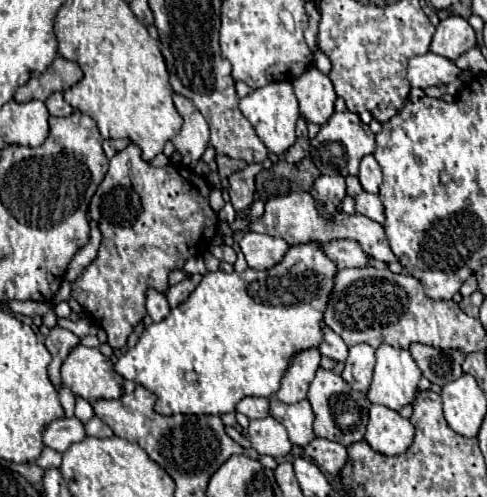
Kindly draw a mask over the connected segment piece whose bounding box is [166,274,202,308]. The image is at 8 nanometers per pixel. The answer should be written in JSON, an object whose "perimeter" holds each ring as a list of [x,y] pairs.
{"perimeter":[[[192,274],[192,276],[186,276],[186,280],[182,280],[180,284],[170,286],[168,292],[166,292],[166,298],[168,298],[170,308],[174,308],[174,306],[178,306],[180,302],[184,302],[184,300],[190,296],[190,292],[198,286],[200,280],[202,280],[200,274]]]}

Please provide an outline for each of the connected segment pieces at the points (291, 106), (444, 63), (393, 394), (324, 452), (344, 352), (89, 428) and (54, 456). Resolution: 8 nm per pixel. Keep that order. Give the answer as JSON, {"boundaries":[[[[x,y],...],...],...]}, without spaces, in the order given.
{"boundaries":[[[[272,82],[264,88],[254,90],[248,96],[240,98],[240,112],[250,120],[258,138],[274,154],[282,156],[284,150],[288,150],[294,144],[294,140],[296,140],[294,128],[296,128],[296,122],[300,118],[300,110],[298,110],[298,100],[294,96],[294,90],[292,90],[290,82]]],[[[434,52],[414,56],[408,60],[408,80],[416,88],[446,86],[456,80],[458,68],[452,60],[446,60]]],[[[382,344],[376,350],[374,378],[368,390],[368,400],[390,410],[400,410],[416,398],[420,374],[408,350],[396,350]]],[[[314,438],[310,444],[306,444],[304,448],[304,454],[308,458],[312,458],[320,470],[328,472],[328,474],[338,474],[340,468],[344,466],[346,462],[346,448],[338,442],[332,442],[332,440],[326,440],[326,438]]],[[[322,326],[322,332],[324,332],[324,338],[322,338],[320,346],[318,346],[320,354],[328,356],[328,358],[332,358],[336,362],[344,362],[346,356],[348,356],[348,346],[344,344],[344,340],[338,334],[334,334],[328,326]]],[[[92,416],[86,424],[86,434],[88,436],[96,436],[96,438],[108,438],[108,436],[114,436],[114,432],[110,430],[110,426],[106,426],[100,418]]],[[[44,448],[40,458],[36,460],[36,464],[40,468],[52,468],[52,466],[58,466],[62,462],[62,454],[56,452],[56,450],[50,450],[50,448]]]]}

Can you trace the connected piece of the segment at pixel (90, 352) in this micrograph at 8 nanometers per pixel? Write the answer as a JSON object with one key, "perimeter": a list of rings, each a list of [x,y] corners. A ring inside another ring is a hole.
{"perimeter":[[[78,344],[64,360],[62,384],[88,402],[122,396],[122,378],[114,372],[114,364],[98,348],[82,344]]]}

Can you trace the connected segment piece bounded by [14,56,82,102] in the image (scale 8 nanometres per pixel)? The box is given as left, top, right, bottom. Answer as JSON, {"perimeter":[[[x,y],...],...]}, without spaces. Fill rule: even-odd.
{"perimeter":[[[56,56],[52,66],[42,72],[36,78],[30,78],[24,86],[20,86],[16,90],[14,100],[16,102],[28,102],[28,100],[46,100],[52,92],[60,92],[66,90],[70,86],[74,86],[78,80],[82,78],[82,70],[78,68],[78,64],[64,60],[62,56]]]}

